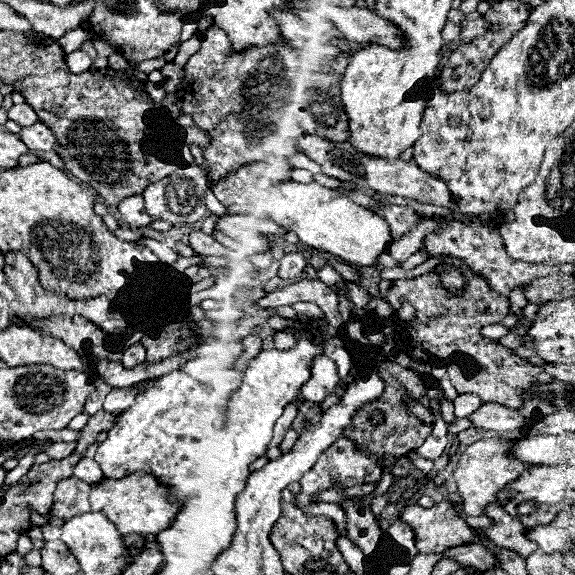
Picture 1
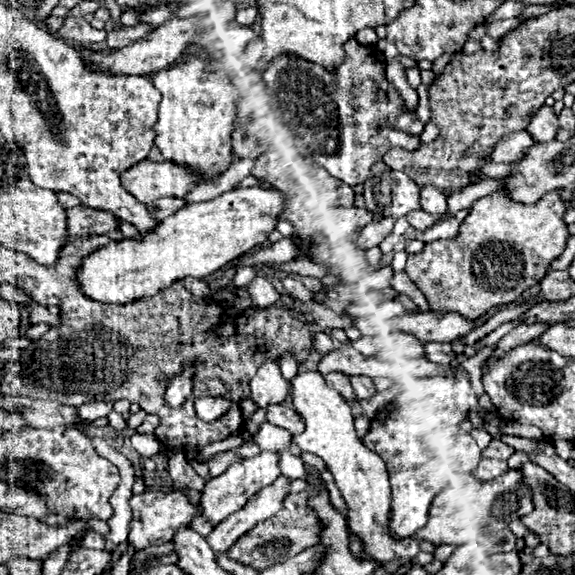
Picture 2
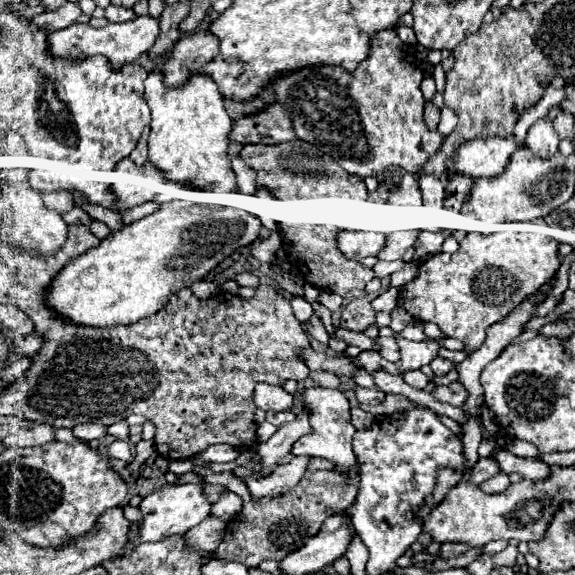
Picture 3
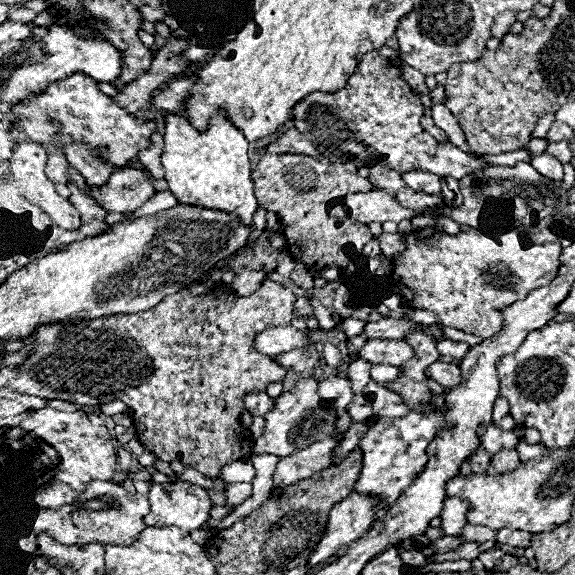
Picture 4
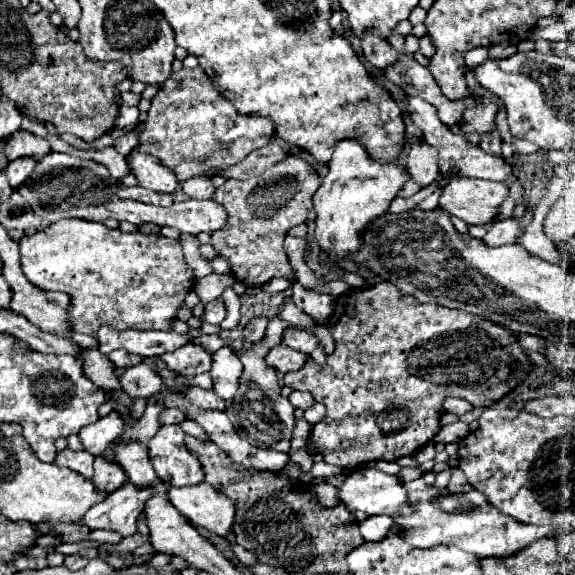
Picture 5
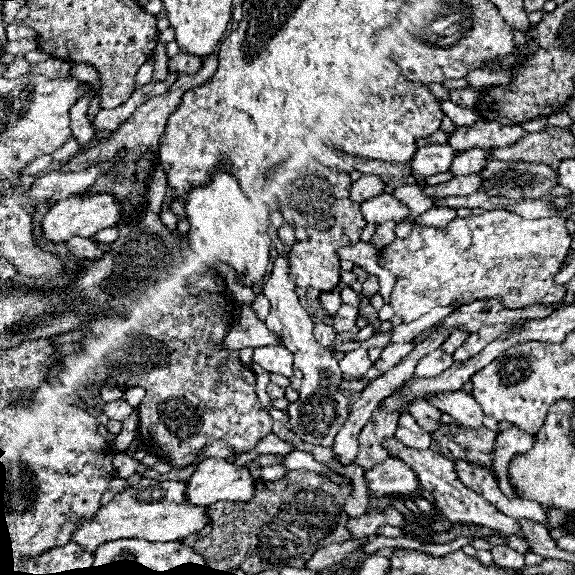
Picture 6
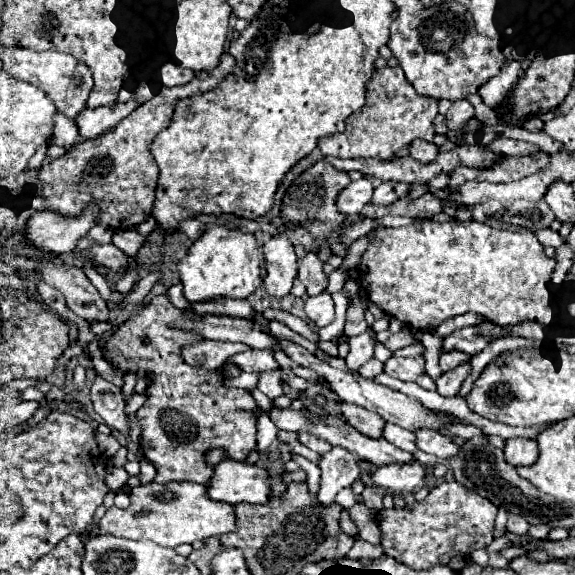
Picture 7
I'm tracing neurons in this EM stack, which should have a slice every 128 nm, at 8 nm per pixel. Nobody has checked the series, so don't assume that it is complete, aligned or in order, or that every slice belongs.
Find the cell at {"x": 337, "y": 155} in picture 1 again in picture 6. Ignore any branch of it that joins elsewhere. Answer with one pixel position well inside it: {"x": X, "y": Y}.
{"x": 80, "y": 216}

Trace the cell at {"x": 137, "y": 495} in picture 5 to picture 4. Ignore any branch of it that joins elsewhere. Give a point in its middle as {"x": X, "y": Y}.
{"x": 454, "y": 513}

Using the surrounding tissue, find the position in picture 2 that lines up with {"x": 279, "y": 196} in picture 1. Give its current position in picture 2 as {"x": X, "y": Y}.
{"x": 292, "y": 191}

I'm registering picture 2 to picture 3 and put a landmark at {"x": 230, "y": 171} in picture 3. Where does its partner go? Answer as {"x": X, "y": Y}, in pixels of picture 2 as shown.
{"x": 239, "y": 189}

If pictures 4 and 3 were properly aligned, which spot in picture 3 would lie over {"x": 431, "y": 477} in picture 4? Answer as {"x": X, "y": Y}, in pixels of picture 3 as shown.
{"x": 427, "y": 489}

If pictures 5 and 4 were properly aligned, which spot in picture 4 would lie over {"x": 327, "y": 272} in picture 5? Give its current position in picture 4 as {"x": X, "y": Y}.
{"x": 242, "y": 270}

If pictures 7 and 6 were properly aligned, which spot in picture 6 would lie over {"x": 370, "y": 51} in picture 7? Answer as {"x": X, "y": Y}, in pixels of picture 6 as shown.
{"x": 353, "y": 54}

